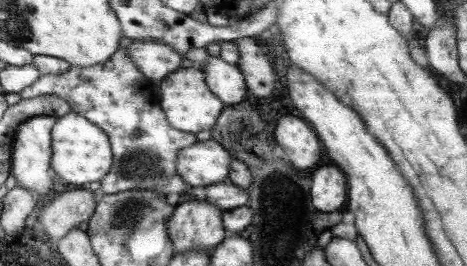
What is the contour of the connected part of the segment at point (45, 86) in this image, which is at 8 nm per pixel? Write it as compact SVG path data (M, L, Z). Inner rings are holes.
M122 48L106 63L96 66L70 66L68 71L60 75L41 75L36 83L22 89L19 93L22 100L32 99L40 95L54 95L70 104L70 111L85 116L98 128L102 128L110 136L113 149L113 169L100 180L99 193L112 195L130 189L146 188L150 191L161 192L162 195L171 195L176 198L190 189L177 171L176 162L178 151L185 150L192 143L198 142L195 134L179 131L166 119L164 110L154 111L156 93L150 93L150 79L145 77L137 63L130 56L128 49Z

